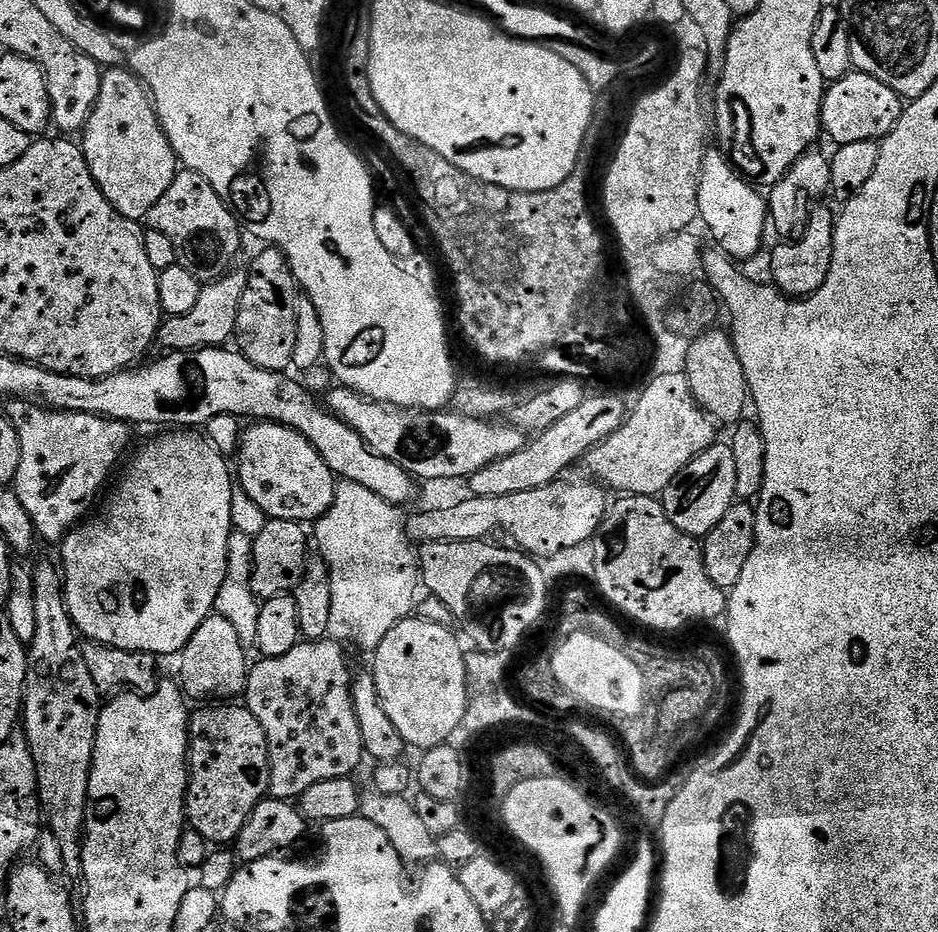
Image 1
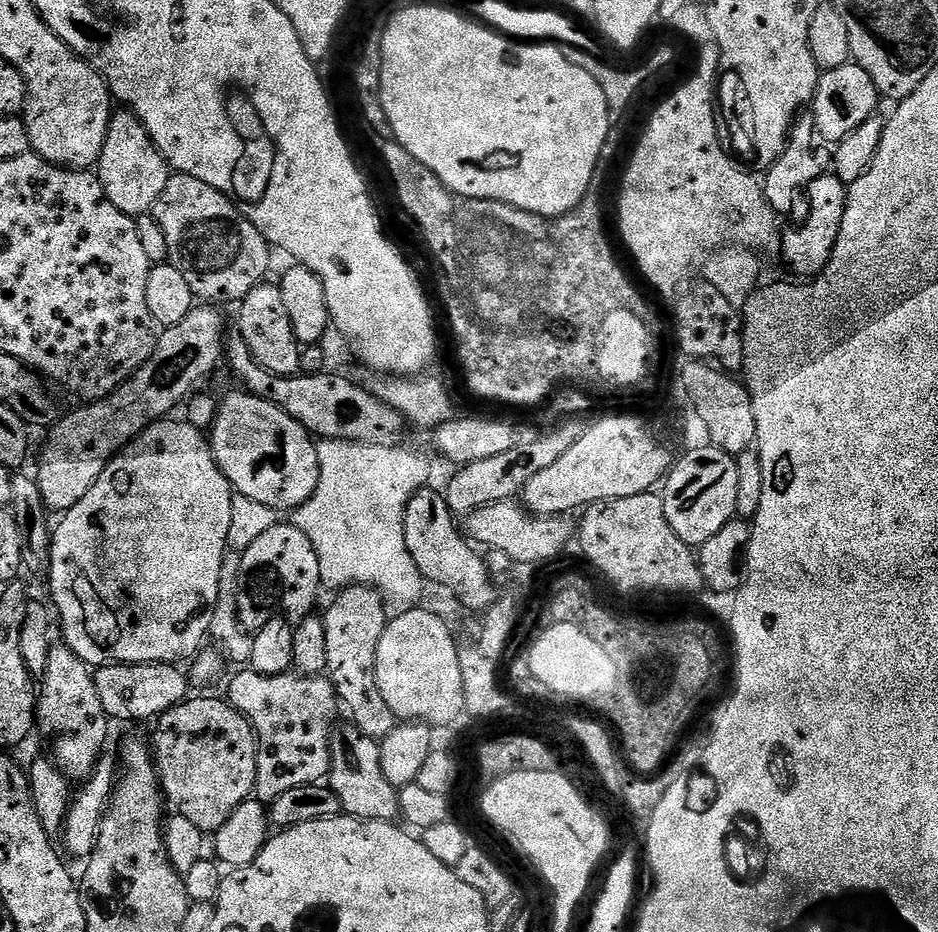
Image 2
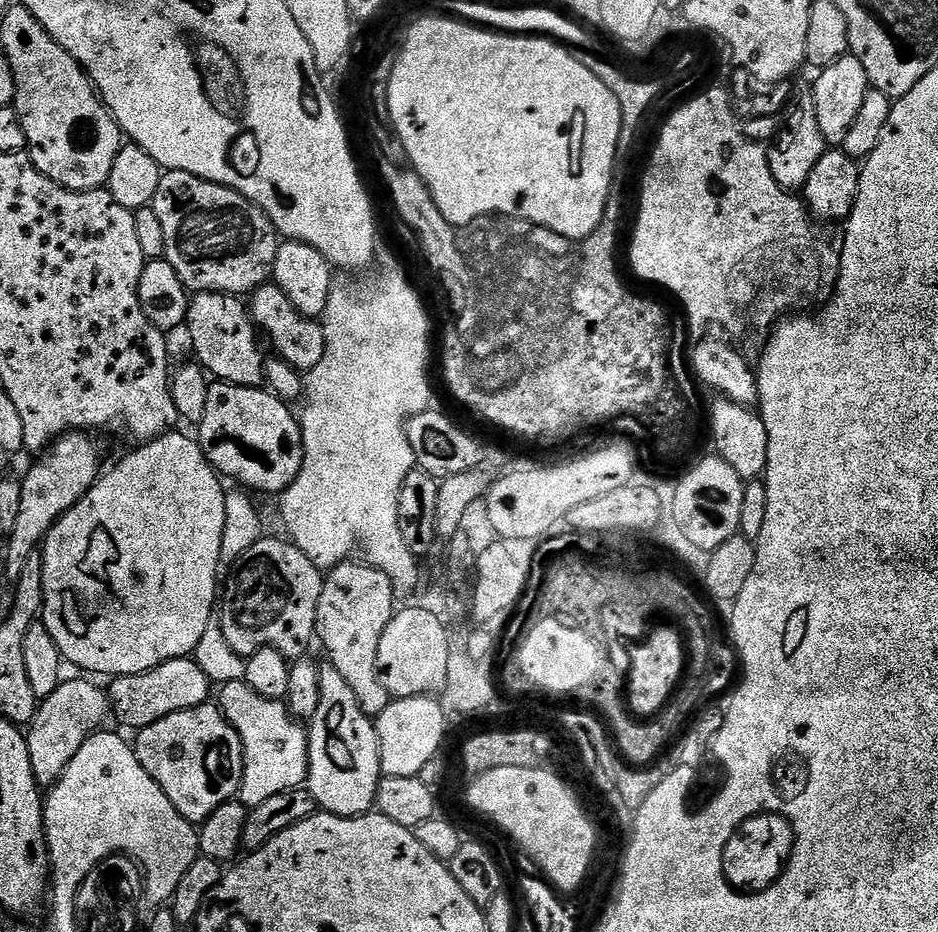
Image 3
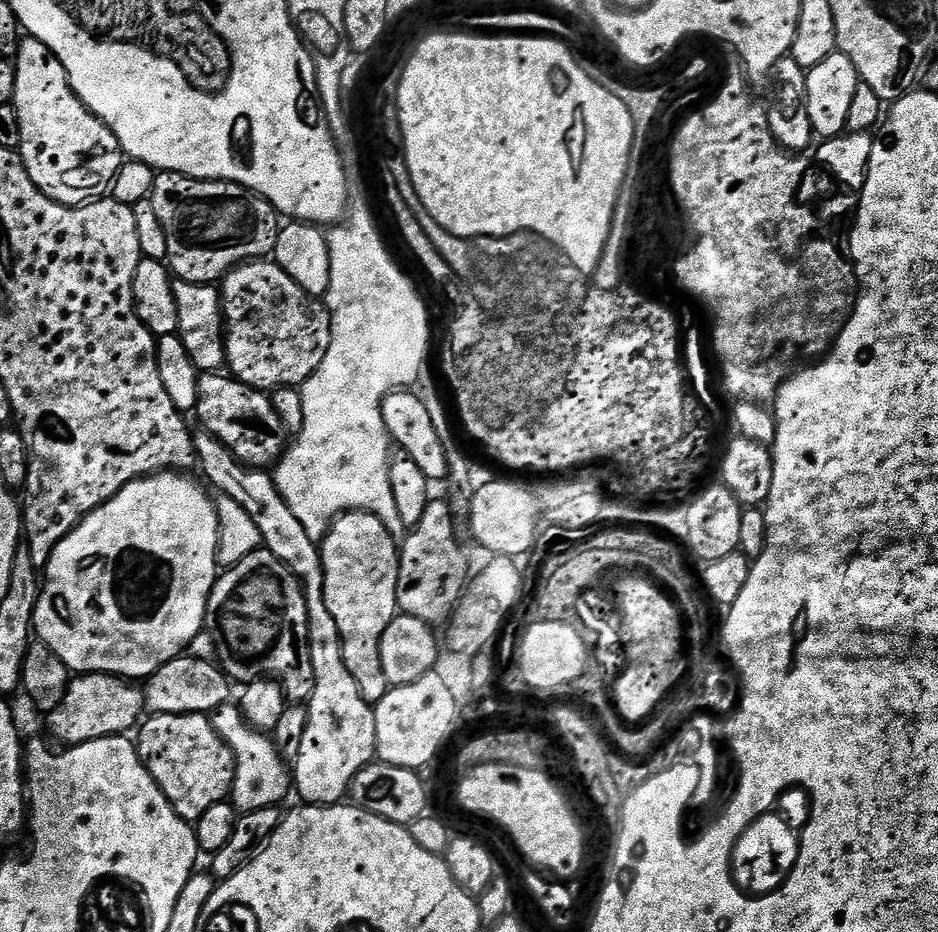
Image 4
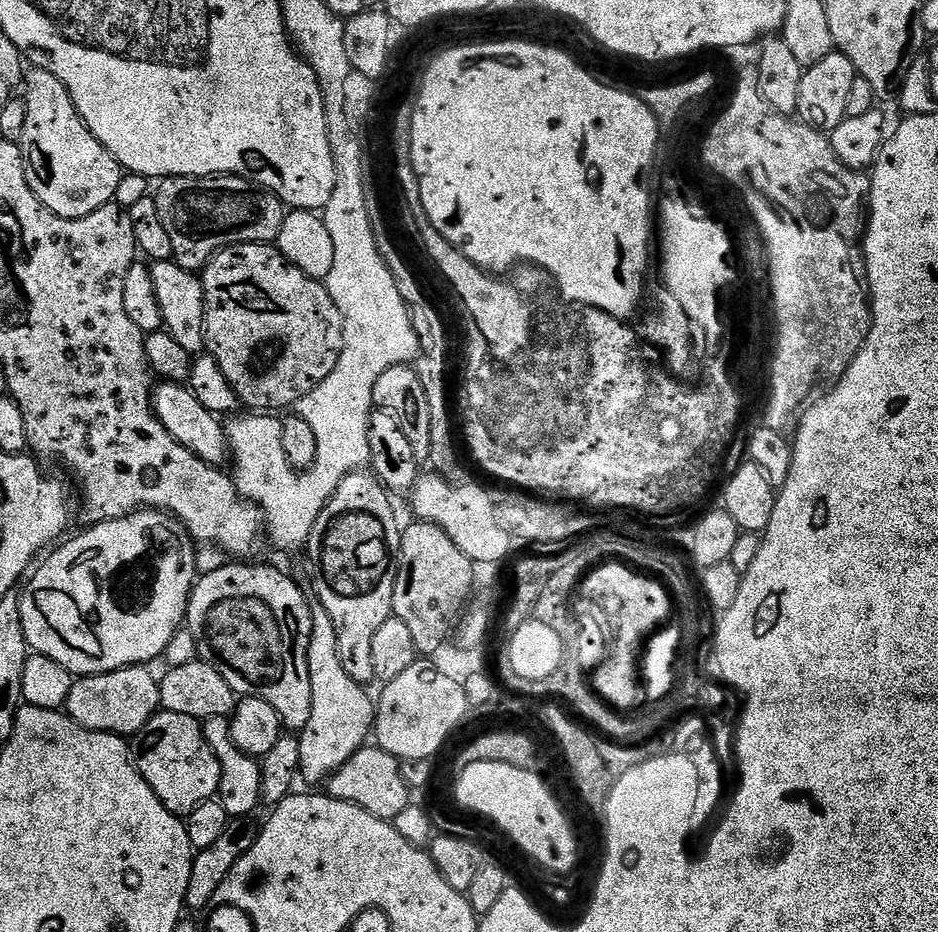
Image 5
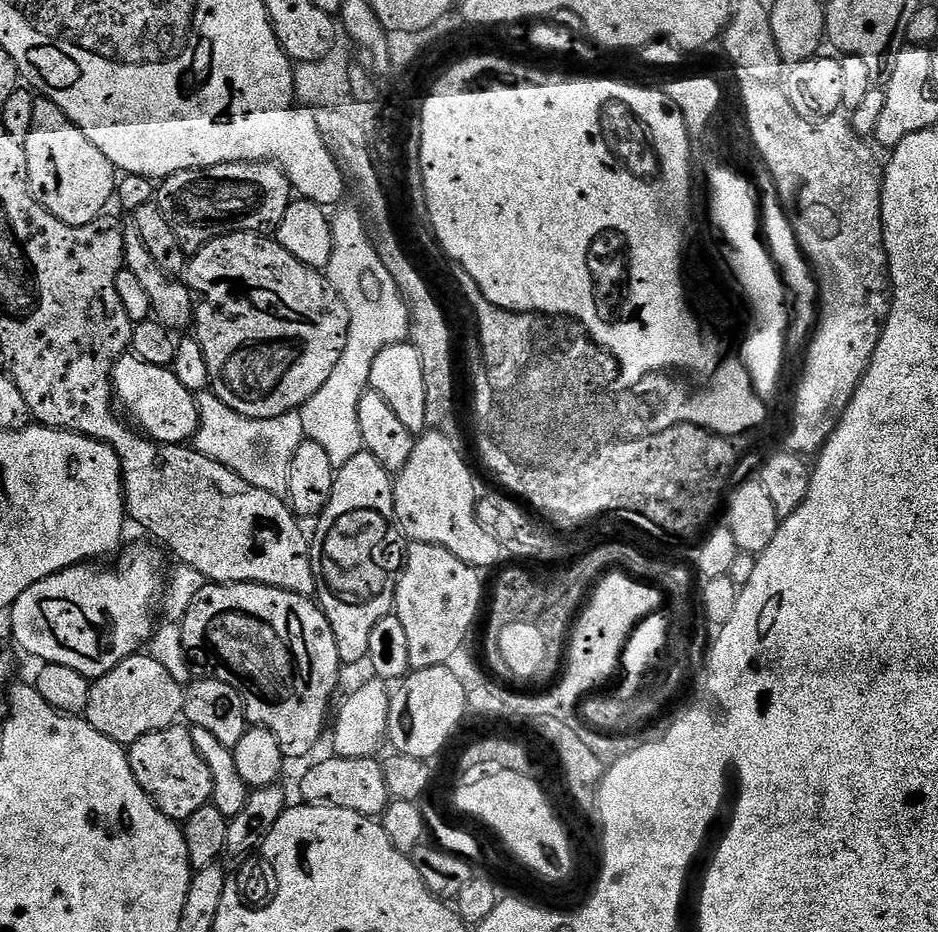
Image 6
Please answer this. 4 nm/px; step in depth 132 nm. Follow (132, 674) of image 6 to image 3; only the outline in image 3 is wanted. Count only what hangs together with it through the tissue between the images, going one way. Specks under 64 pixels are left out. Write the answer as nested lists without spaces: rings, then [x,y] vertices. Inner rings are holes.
[[[65,679],[54,690],[54,694],[43,697],[36,709],[36,716],[27,725],[26,735],[30,750],[30,766],[34,766],[34,778],[40,783],[41,789],[50,790],[60,775],[70,766],[74,754],[82,750],[82,746],[97,732],[113,715],[112,702],[103,687],[91,684],[88,680]]]

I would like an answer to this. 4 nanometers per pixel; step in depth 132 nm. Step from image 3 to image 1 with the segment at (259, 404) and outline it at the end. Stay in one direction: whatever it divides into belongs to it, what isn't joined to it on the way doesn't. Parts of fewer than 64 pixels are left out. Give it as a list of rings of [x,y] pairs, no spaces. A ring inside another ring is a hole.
[[[256,422],[240,441],[238,484],[268,518],[315,522],[330,510],[336,497],[337,477],[322,462],[322,454],[308,439],[285,424]]]

